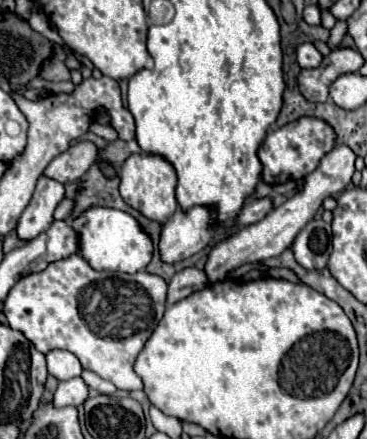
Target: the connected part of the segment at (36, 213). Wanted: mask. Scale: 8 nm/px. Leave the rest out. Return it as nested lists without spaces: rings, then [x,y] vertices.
[[[41,174],[37,180],[33,198],[27,204],[27,208],[21,214],[21,220],[17,224],[19,238],[33,240],[43,230],[47,230],[47,226],[51,226],[51,222],[53,222],[53,210],[63,198],[65,198],[63,184]]]

